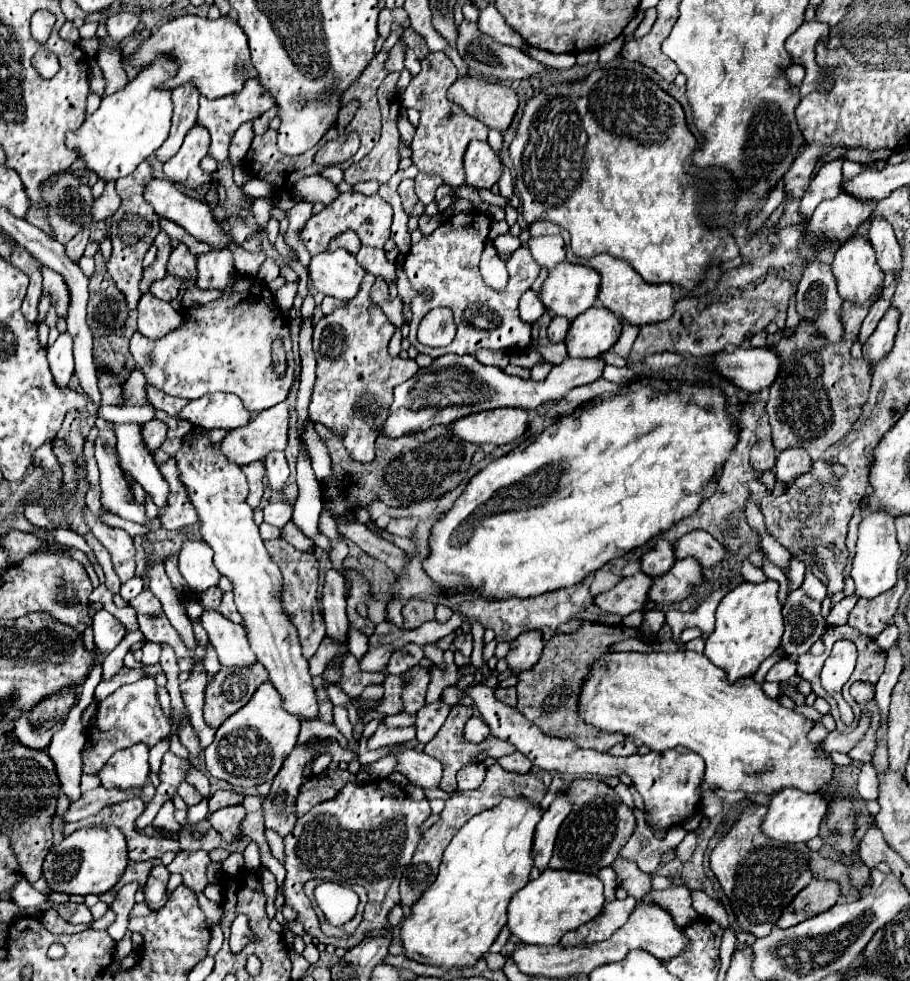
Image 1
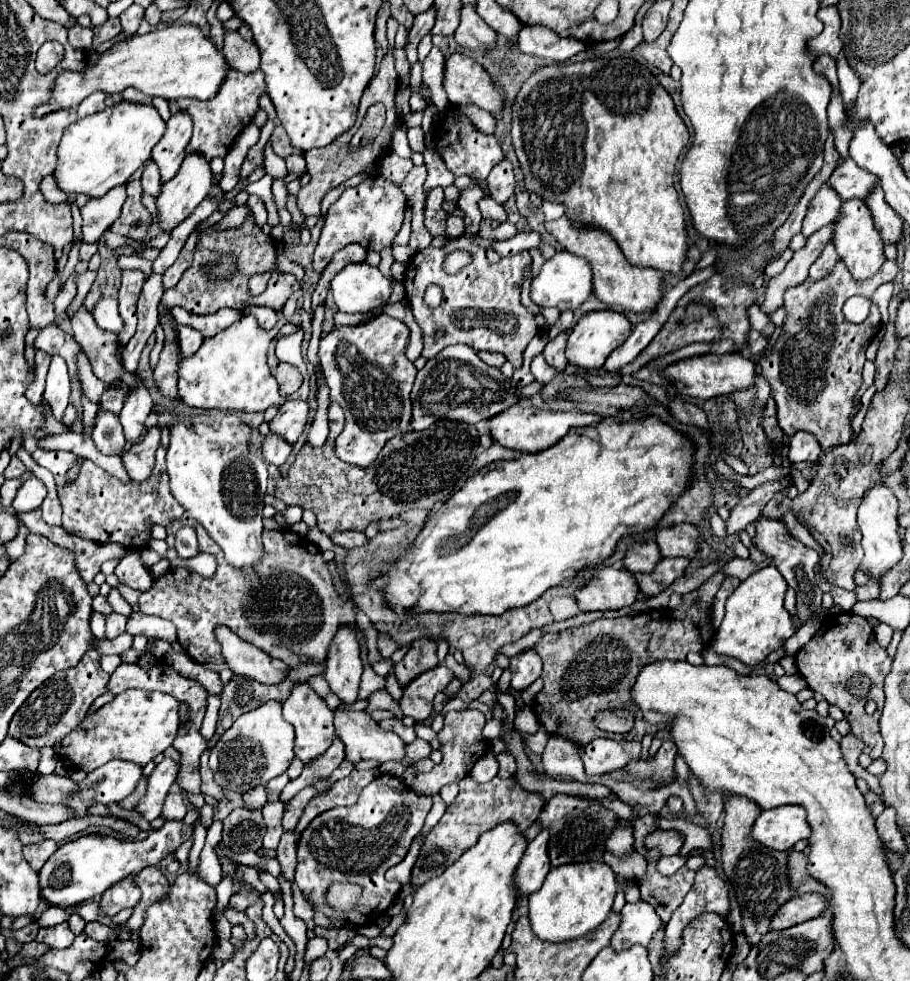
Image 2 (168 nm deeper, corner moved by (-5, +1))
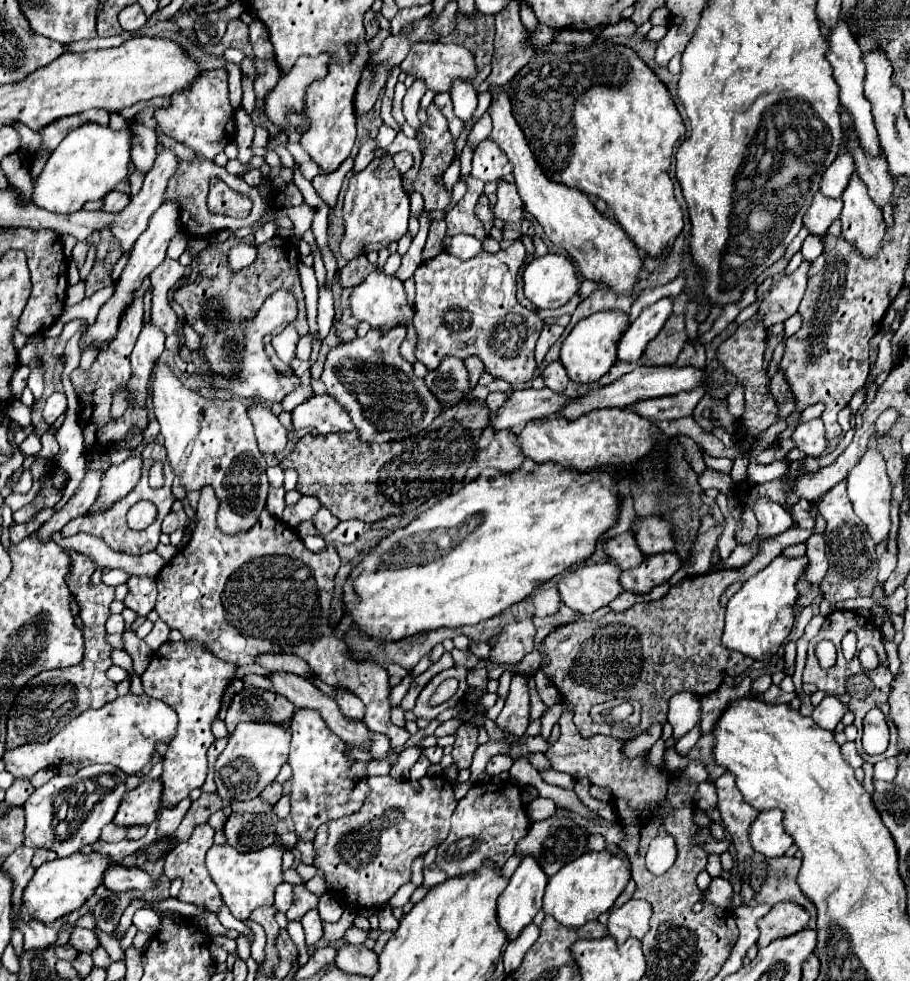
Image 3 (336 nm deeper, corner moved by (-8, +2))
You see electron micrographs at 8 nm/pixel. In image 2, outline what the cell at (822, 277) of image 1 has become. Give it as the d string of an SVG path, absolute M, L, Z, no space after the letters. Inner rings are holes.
M827 243L827 247L823 249L823 253L819 255L819 259L811 265L811 271L809 271L809 277L811 279L821 279L825 277L827 273L831 273L831 269L835 267L839 255L835 251L835 245L833 243Z

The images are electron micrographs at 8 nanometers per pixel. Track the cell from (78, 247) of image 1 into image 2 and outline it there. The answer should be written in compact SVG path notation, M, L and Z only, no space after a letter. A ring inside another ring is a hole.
M113 187L107 195L91 199L81 207L83 217L83 241L95 243L121 215L125 203L125 187Z

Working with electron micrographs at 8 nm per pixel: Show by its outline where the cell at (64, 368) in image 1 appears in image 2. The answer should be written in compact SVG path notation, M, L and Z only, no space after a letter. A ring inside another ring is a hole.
M53 355L43 397L51 405L51 413L57 421L63 417L63 411L69 405L69 393L71 393L71 379L67 373L67 363L63 361L63 357Z

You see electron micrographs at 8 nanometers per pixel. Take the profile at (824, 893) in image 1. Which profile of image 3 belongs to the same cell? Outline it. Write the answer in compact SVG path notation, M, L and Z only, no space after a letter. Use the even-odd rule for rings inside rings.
M796 902L776 904L764 918L758 920L758 928L760 928L758 946L766 946L776 938L804 930L808 926L808 920L810 920L810 912L804 910L800 904Z

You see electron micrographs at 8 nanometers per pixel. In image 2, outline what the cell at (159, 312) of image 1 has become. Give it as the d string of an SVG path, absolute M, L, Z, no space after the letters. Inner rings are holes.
M177 323L177 333L179 333L179 345L181 345L183 355L193 355L195 349L199 349L201 343L203 343L201 333L195 331L195 329L189 329L185 325Z

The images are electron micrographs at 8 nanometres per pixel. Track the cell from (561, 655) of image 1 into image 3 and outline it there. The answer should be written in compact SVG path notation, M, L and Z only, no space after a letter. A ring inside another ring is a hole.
M790 528L778 534L778 538L770 538L758 556L742 568L724 568L688 576L680 586L670 588L670 592L658 602L634 604L624 612L610 610L600 620L576 620L552 630L542 640L542 650L550 660L546 666L540 666L540 670L574 708L574 724L578 732L582 736L602 734L598 730L586 730L586 716L594 704L608 702L612 698L638 698L638 702L642 702L642 710L648 712L648 718L654 716L656 722L666 724L668 702L674 694L692 692L702 698L722 684L722 672L728 672L732 678L746 672L754 660L740 652L726 650L720 644L724 626L720 596L726 586L758 574L786 546L806 542L810 534L812 530ZM656 702L660 702L660 710L656 708Z

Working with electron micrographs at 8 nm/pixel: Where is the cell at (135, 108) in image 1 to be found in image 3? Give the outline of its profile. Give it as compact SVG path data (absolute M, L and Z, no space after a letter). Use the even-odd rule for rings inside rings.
M84 122L76 130L72 130L60 146L52 152L48 158L42 174L34 182L34 198L32 202L40 208L46 208L56 214L70 214L76 212L84 206L86 200L100 200L104 194L108 194L118 182L122 182L128 176L130 168L130 154L132 154L132 138L134 138L134 128L130 122L124 124L122 130L114 130L108 124L100 126L98 122Z

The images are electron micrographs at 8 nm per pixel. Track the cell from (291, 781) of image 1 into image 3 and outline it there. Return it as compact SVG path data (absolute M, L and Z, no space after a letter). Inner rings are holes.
M294 884L292 888L294 888L294 902L292 902L290 910L286 912L286 916L288 916L288 920L302 920L302 916L308 910L316 908L318 896L312 894L312 892L308 892L304 884Z

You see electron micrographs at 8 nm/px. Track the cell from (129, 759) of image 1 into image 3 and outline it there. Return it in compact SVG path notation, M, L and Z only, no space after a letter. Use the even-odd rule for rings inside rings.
M94 764L94 766L82 768L74 776L54 776L48 784L36 788L24 804L24 812L26 812L24 844L54 850L58 856L74 854L84 846L92 844L100 836L102 826L114 818L124 794L126 794L126 774L110 764Z

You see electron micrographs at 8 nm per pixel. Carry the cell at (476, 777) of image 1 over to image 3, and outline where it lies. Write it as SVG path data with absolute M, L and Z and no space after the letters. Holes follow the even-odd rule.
M498 754L498 756L492 756L492 760L488 762L488 766L486 766L486 772L490 774L490 776L498 776L500 772L508 772L510 770L510 766L512 766L512 758L510 756L502 756L502 754Z

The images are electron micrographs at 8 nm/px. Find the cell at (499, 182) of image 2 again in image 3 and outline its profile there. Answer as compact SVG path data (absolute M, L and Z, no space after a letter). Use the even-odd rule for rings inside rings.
M496 180L498 188L496 188L496 196L498 202L494 206L494 216L502 218L504 222L516 222L522 218L522 200L516 192L516 186L504 180Z

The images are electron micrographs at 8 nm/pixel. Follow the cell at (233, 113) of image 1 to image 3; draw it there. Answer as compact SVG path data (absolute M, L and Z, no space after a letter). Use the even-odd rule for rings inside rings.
M226 68L202 72L198 82L188 92L174 94L170 98L170 106L154 108L156 122L166 130L166 136L182 142L184 146L196 150L204 158L212 160L216 154L224 150L228 142L232 142L236 124L234 124L234 106L228 98L228 72Z

